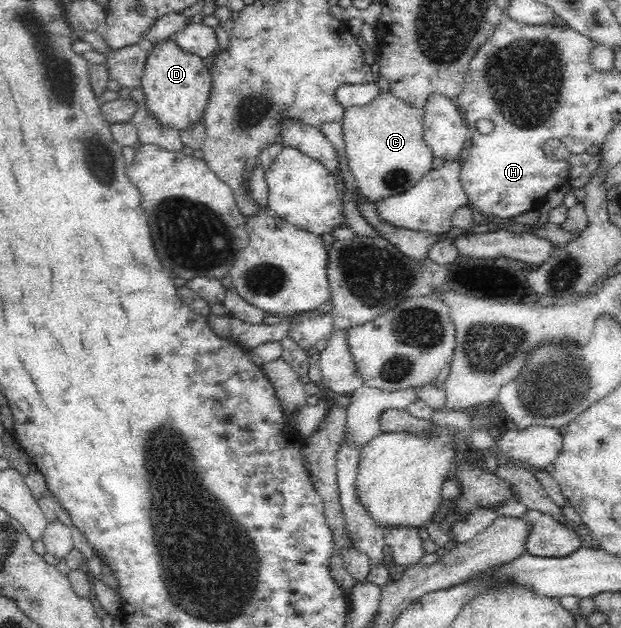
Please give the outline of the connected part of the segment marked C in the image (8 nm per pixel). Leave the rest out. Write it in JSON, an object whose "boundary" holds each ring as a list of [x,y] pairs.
{"boundary":[[[390,91],[380,92],[365,106],[357,105],[344,110],[341,123],[345,156],[359,192],[364,197],[372,202],[379,202],[380,199],[391,198],[392,195],[404,194],[432,169],[433,151],[423,141],[422,135],[424,116],[424,109],[407,104]]]}

